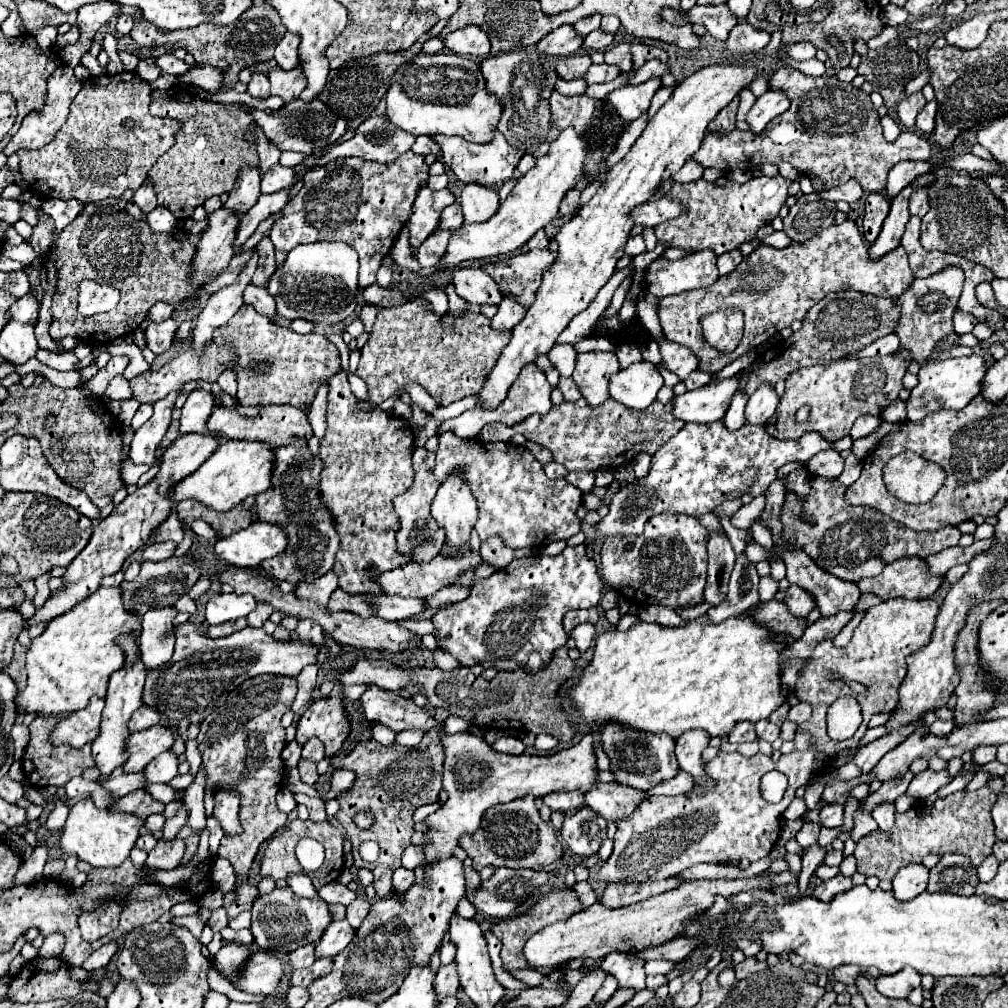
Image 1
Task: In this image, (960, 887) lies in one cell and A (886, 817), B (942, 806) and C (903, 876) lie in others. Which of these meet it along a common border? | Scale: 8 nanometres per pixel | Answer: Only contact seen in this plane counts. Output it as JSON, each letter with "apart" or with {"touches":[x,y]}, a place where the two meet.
{"A":"apart","B":{"touches":[961,855]},"C":{"touches":[927,880]}}

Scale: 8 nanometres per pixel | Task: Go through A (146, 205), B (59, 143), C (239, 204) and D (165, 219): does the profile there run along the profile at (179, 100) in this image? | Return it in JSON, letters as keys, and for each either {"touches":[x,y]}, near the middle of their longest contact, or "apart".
{"A":{"touches":[155,190]},"B":{"touches":[162,117]},"C":{"touches":[238,171]},"D":{"touches":[171,211]}}

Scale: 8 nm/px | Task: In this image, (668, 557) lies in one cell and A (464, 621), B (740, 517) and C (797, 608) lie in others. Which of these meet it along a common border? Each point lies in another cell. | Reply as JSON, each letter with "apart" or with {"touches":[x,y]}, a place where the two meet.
{"A":{"touches":[600,575]},"B":"apart","C":"apart"}

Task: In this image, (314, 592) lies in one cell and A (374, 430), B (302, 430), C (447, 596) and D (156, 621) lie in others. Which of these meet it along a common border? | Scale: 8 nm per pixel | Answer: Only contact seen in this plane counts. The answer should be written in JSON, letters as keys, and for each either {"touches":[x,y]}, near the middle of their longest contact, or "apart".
{"A":{"touches":[337,578]},"B":"apart","C":"apart","D":"apart"}

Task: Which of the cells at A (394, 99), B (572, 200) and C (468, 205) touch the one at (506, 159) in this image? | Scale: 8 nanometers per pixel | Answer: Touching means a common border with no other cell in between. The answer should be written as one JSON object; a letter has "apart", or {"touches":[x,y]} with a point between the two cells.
{"A":{"touches":[465,137]},"B":"apart","C":{"touches":[481,185]}}

